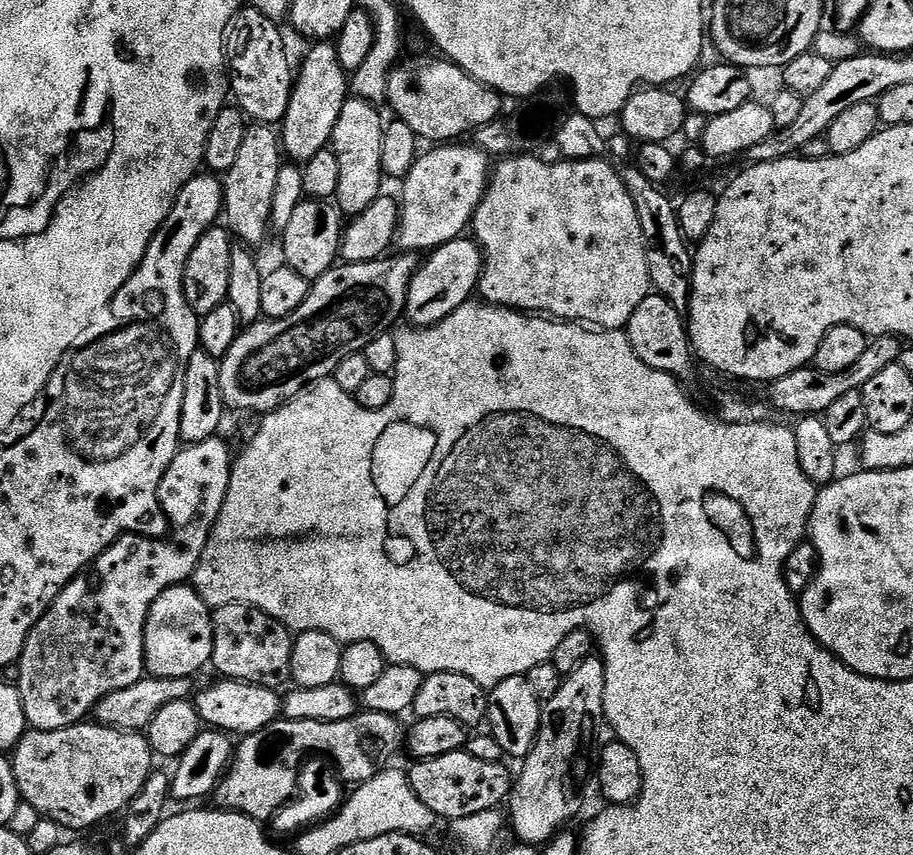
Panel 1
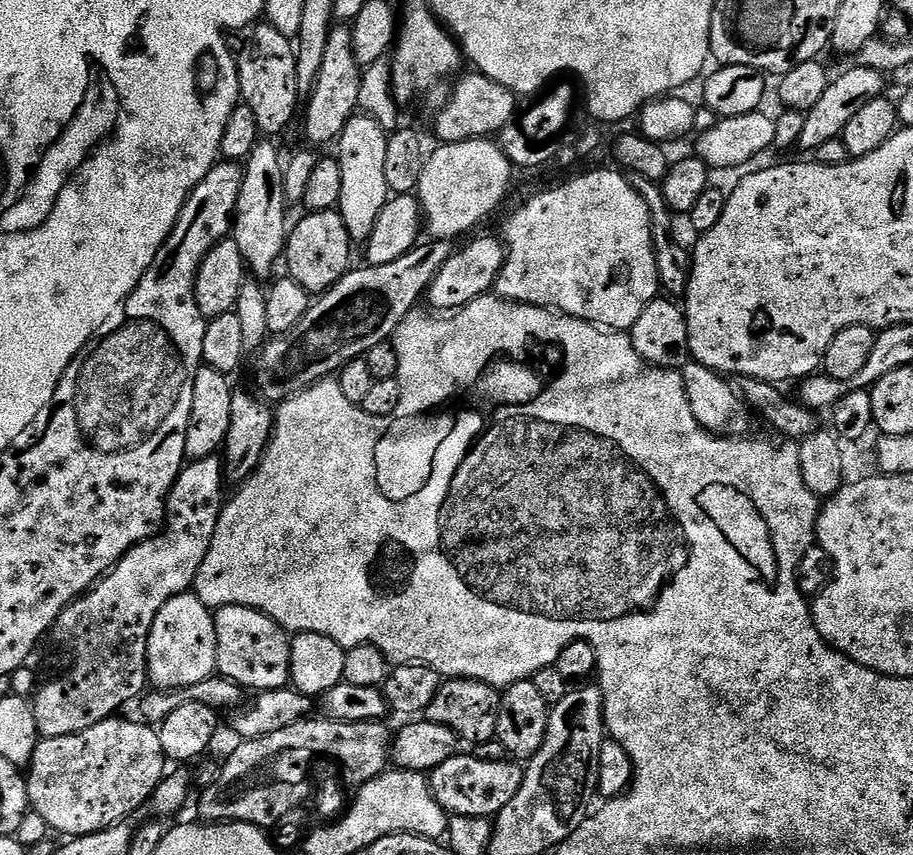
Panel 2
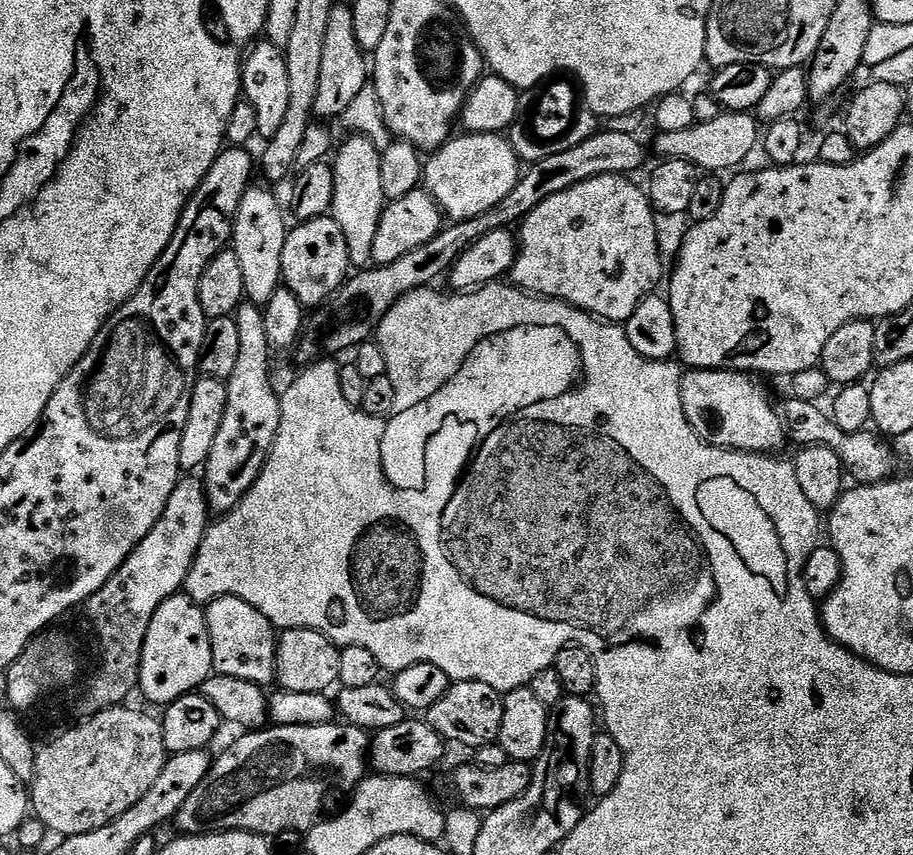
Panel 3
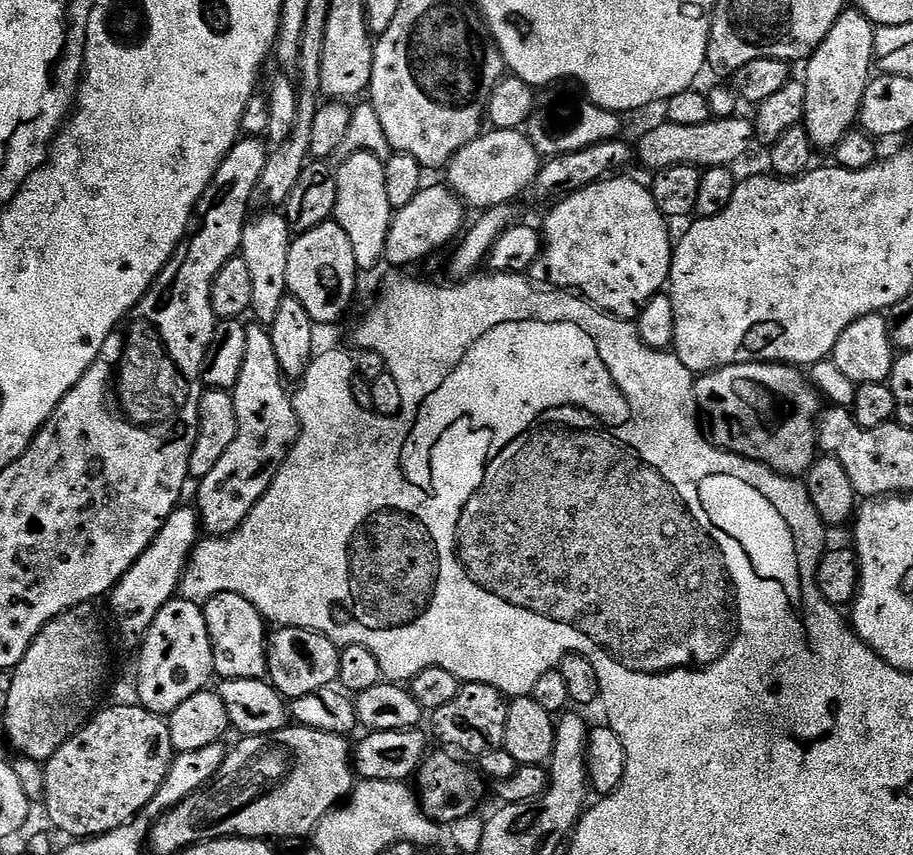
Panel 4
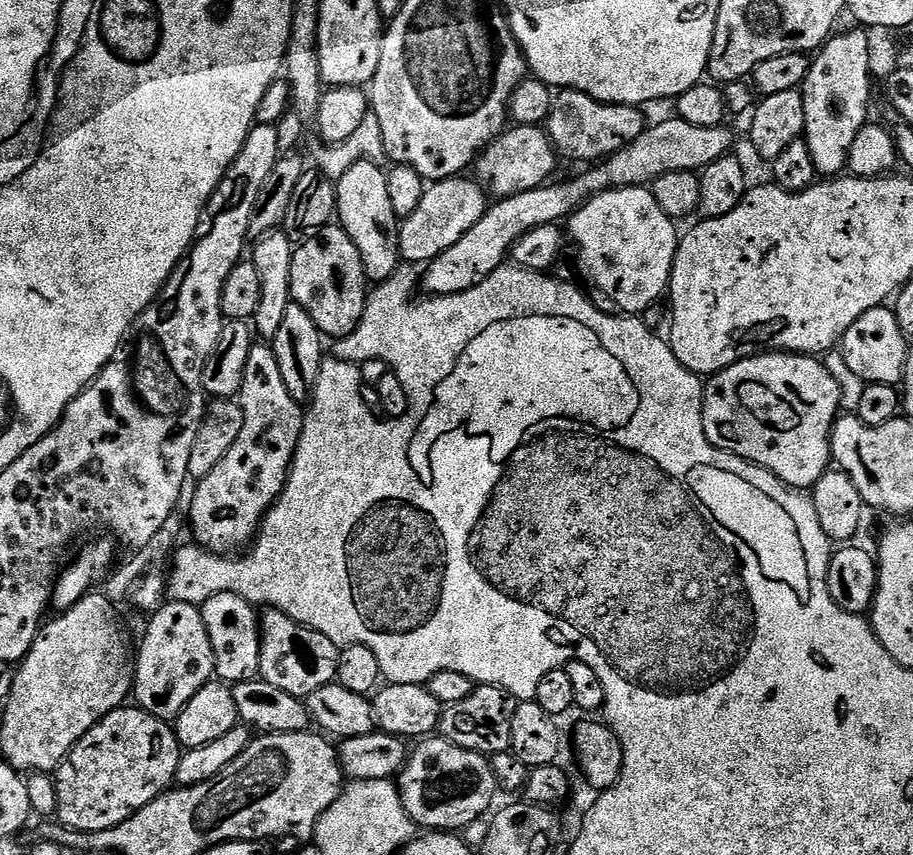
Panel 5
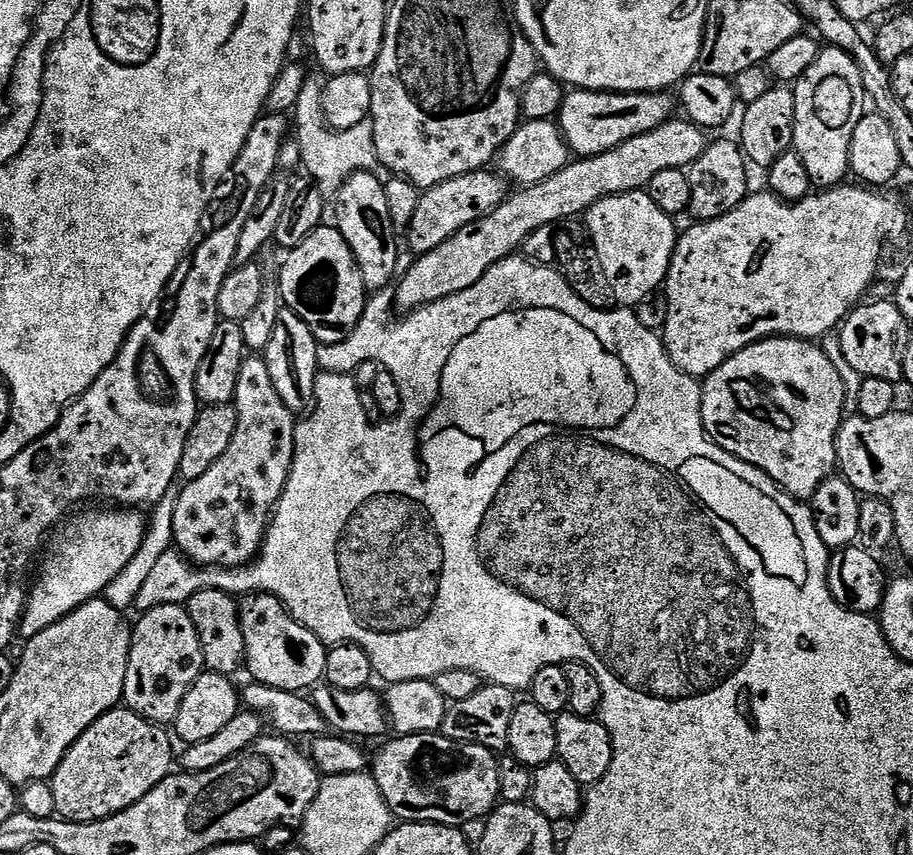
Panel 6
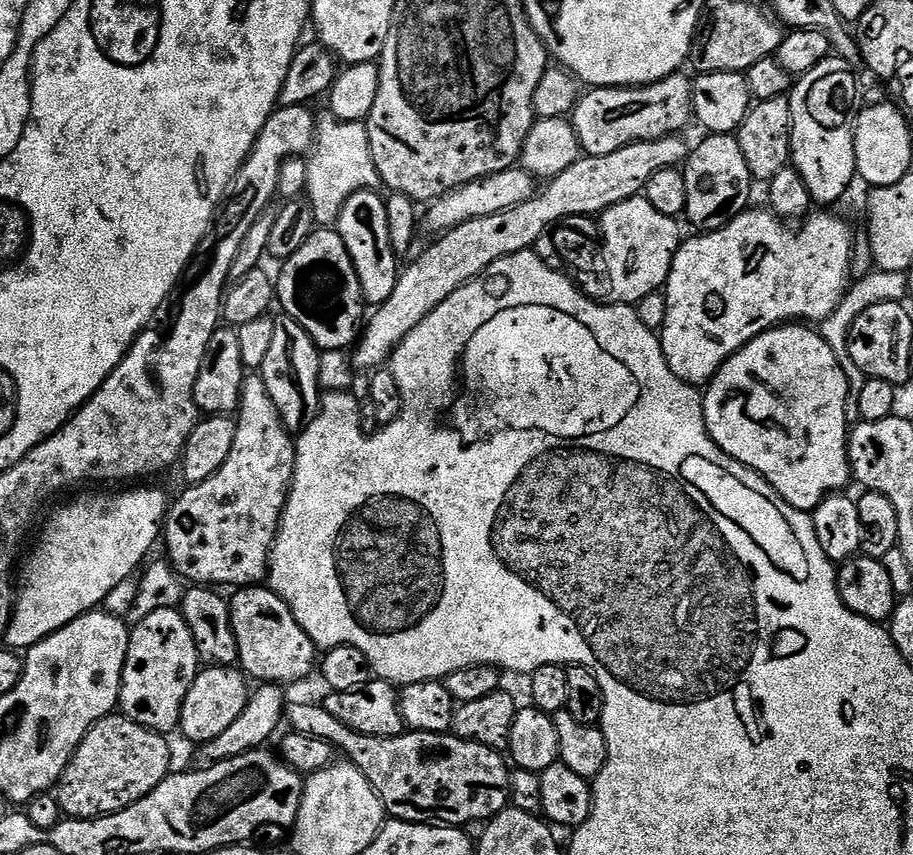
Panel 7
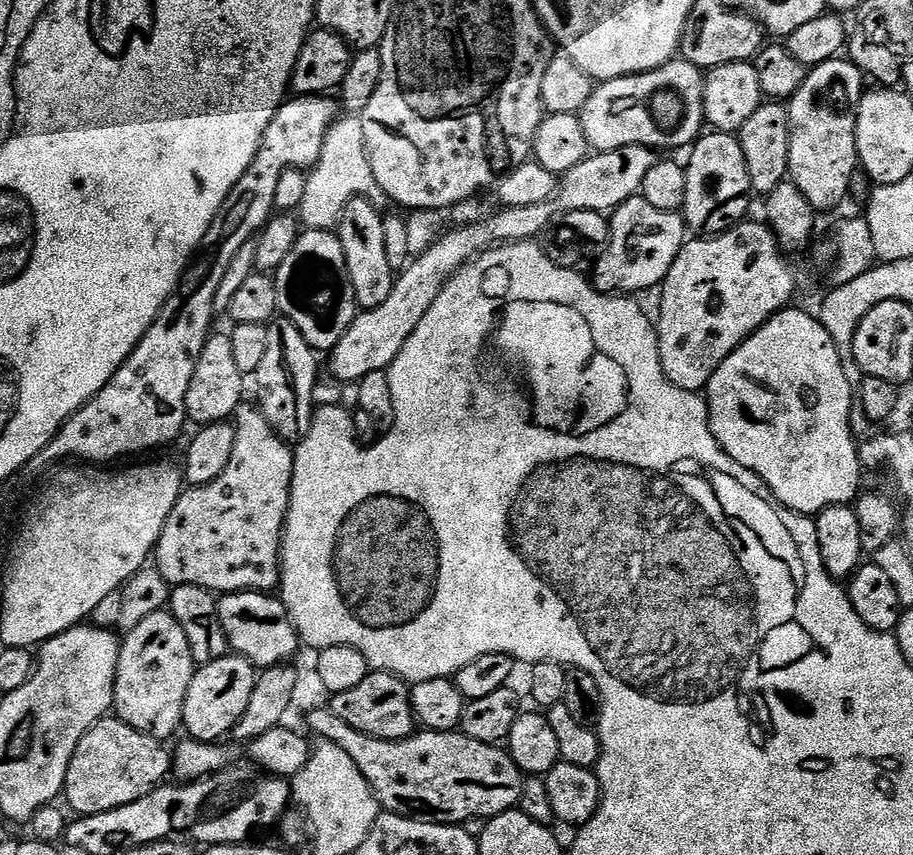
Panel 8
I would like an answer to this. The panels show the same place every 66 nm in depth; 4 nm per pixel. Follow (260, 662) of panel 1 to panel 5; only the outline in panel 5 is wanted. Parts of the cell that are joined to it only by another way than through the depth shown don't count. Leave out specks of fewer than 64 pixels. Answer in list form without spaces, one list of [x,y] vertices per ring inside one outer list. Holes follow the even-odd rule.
[[[219,592],[208,596],[204,604],[199,605],[200,621],[204,624],[204,632],[208,635],[208,644],[212,648],[212,666],[215,675],[229,685],[239,684],[242,680],[253,679],[260,670],[260,621],[257,609],[246,602],[238,594]]]

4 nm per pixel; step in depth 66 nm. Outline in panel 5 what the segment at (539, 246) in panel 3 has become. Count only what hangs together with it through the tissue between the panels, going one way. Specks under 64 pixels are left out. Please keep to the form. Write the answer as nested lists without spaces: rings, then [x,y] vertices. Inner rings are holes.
[[[637,186],[635,188],[612,188],[608,192],[600,192],[597,196],[591,196],[590,199],[585,200],[571,216],[567,217],[566,225],[568,224],[568,232],[572,235],[574,243],[580,247],[580,268],[584,271],[584,276],[609,300],[612,304],[617,304],[621,313],[639,317],[640,312],[644,312],[656,299],[661,295],[662,297],[667,293],[668,282],[672,279],[672,263],[676,257],[676,245],[678,243],[677,225],[666,214],[662,214],[662,206],[658,206],[658,202],[654,202],[654,194],[651,190],[644,186]]]

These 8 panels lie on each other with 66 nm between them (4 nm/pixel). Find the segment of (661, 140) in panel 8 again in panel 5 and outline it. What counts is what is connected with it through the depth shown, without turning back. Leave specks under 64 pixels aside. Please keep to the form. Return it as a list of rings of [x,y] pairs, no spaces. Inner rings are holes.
[[[560,90],[555,93],[552,113],[546,121],[546,135],[561,157],[596,162],[611,156],[625,142],[643,134],[646,121],[640,112],[643,111],[631,104],[602,104],[585,92]]]

